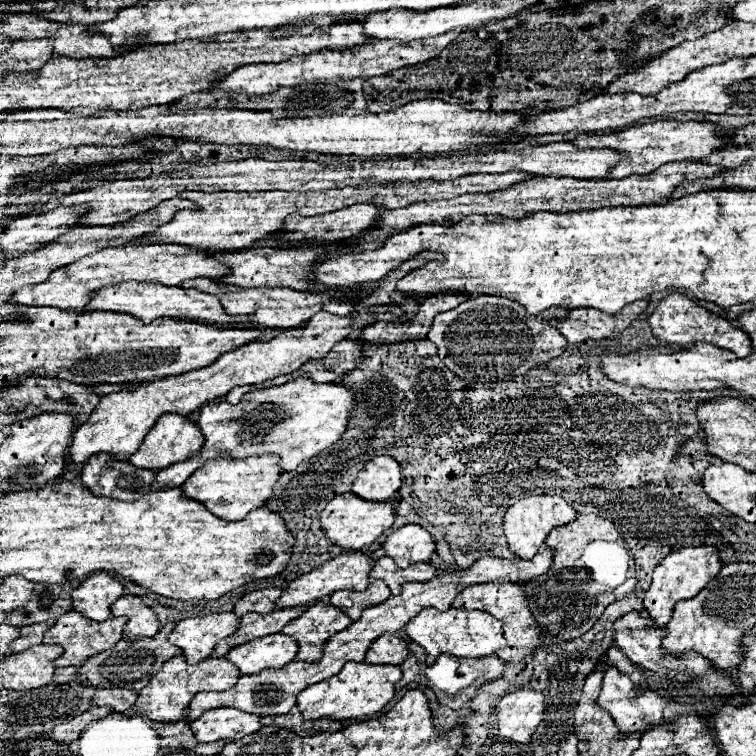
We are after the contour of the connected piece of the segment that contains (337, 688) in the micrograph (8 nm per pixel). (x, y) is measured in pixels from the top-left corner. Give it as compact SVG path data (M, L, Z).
M348 662L344 668L330 680L322 680L314 686L308 686L298 696L298 708L306 720L316 718L334 718L334 720L360 720L372 714L378 714L396 692L396 680L402 672L398 666L376 666L366 662Z

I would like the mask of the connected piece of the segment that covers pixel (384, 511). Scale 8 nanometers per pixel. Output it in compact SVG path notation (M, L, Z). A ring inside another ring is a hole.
M352 492L334 496L328 506L322 510L322 528L326 536L332 540L332 544L352 550L368 548L380 534L384 534L396 520L396 504L390 502L368 502L360 496L354 496Z

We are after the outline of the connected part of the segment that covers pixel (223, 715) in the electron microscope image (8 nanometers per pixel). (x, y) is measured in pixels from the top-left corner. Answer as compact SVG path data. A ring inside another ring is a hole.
M216 708L204 712L198 720L190 724L196 740L214 742L214 740L240 740L252 732L260 730L260 718L256 714L240 712L236 708Z

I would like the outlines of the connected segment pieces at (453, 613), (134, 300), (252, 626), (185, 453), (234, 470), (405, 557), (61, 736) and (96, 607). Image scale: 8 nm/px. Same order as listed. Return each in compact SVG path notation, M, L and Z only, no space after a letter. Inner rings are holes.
M424 608L416 618L412 618L406 624L406 636L426 650L426 664L432 664L438 654L452 654L466 658L482 658L494 654L496 650L506 646L502 626L504 624L500 620L482 610L448 608L440 612L436 608Z
M128 282L128 284L116 284L102 288L96 292L96 296L88 302L88 308L84 310L110 310L120 314L130 314L140 318L142 322L152 322L156 318L178 318L178 320L194 320L194 322L206 322L216 326L234 324L236 318L226 314L226 310L220 306L220 300L212 294L204 294L198 290L186 290L182 286L164 286L164 284L140 284L140 282Z
M304 606L274 610L268 616L260 616L260 614L248 614L248 616L244 616L240 620L240 626L236 628L236 632L230 634L228 638L224 638L212 650L212 658L224 658L232 646L238 646L238 644L244 644L248 640L280 632L280 628L284 628L284 624L288 624L292 618L296 618L302 610L304 610Z
M164 414L154 424L154 428L146 434L140 448L130 456L130 464L158 472L170 464L176 464L176 462L182 462L182 460L188 460L188 458L200 454L202 448L204 448L204 434L196 424L192 424L188 418L184 418L180 414Z
M276 454L250 456L244 460L228 460L228 456L220 456L220 460L214 460L212 464L196 470L182 484L182 492L192 500L202 502L220 518L244 520L248 512L264 506L270 500L280 474L280 456Z
M406 524L394 530L384 540L382 548L400 568L408 568L416 562L428 562L436 544L428 530L416 524Z
M92 706L90 710L82 712L82 714L80 714L80 716L76 716L74 720L64 722L64 724L60 724L60 726L56 726L52 732L48 732L48 738L50 738L50 740L54 740L54 742L70 744L70 742L74 742L74 740L80 736L80 732L84 730L84 726L88 726L88 724L90 724L90 722L94 722L94 720L100 720L100 718L108 716L110 712L112 712L112 708Z
M98 572L86 578L74 592L74 610L90 620L108 620L110 606L124 594L124 586L110 574Z

